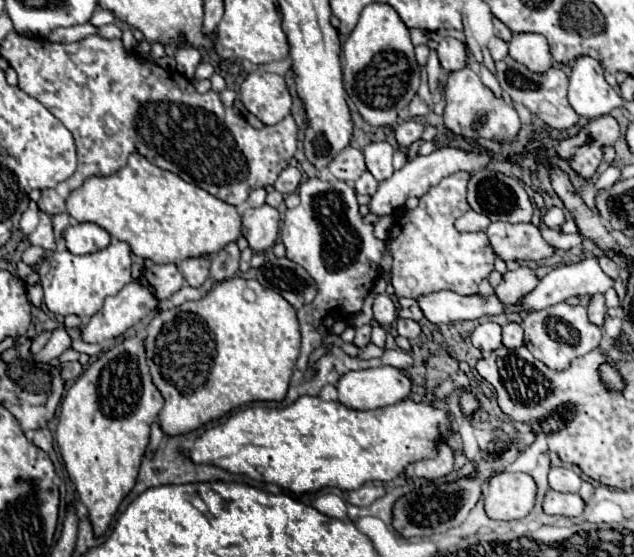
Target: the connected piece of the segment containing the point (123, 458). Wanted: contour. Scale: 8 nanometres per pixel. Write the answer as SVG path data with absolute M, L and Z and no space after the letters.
M127 338L115 344L113 348L105 350L99 360L87 366L87 370L77 378L77 382L69 388L67 396L63 398L55 440L63 456L67 474L75 484L77 498L89 512L95 536L101 536L109 528L109 522L117 512L121 500L133 490L141 460L149 444L149 428L157 420L161 408L163 398L149 378L145 348L141 346L139 338Z

